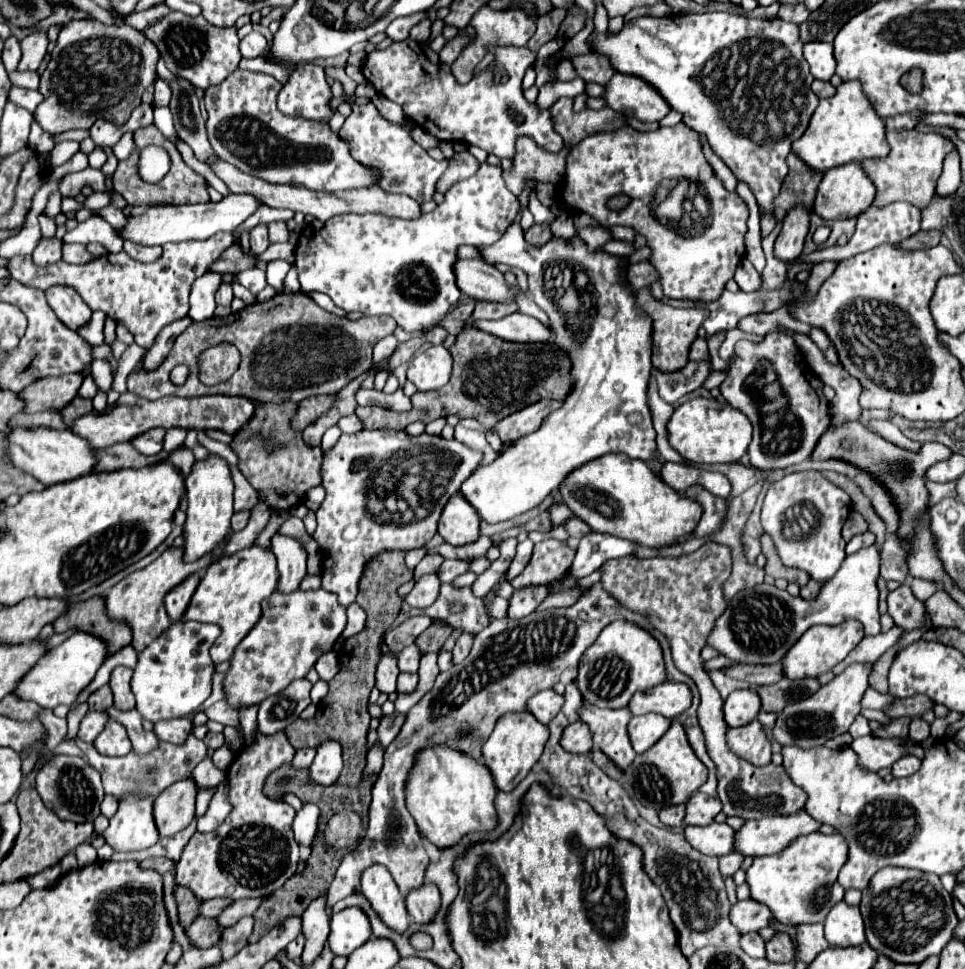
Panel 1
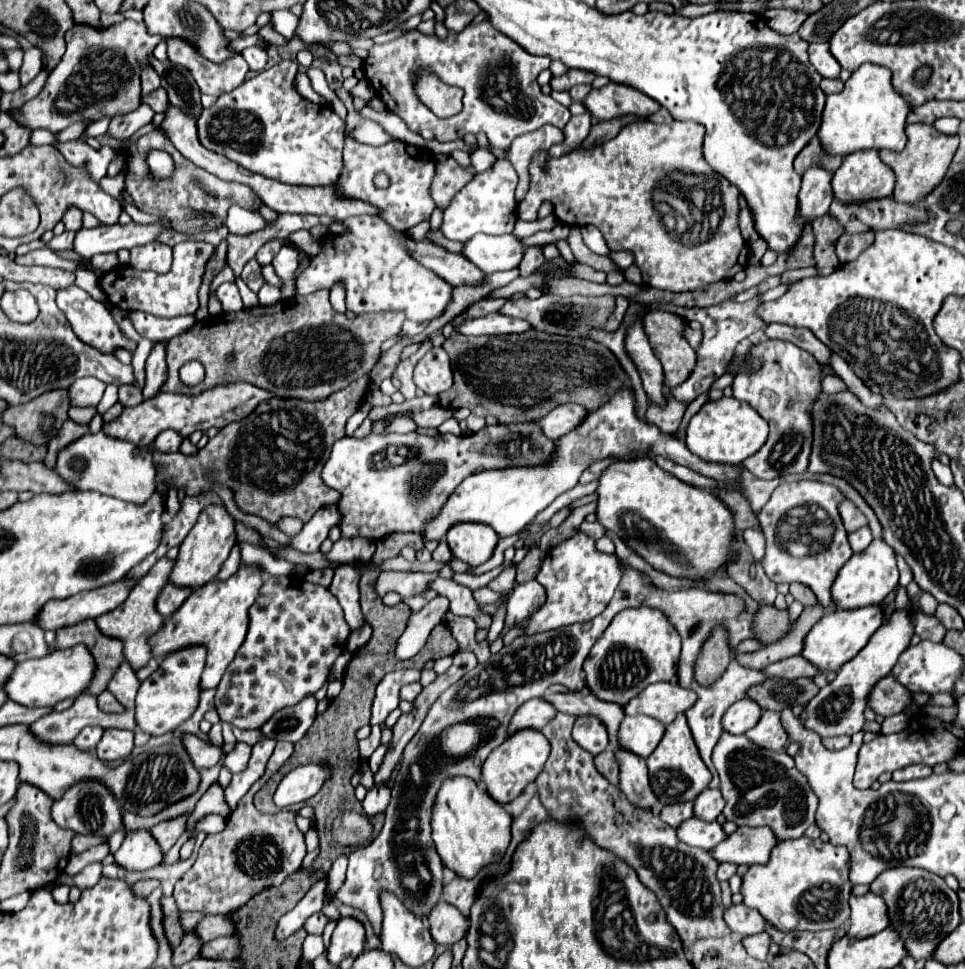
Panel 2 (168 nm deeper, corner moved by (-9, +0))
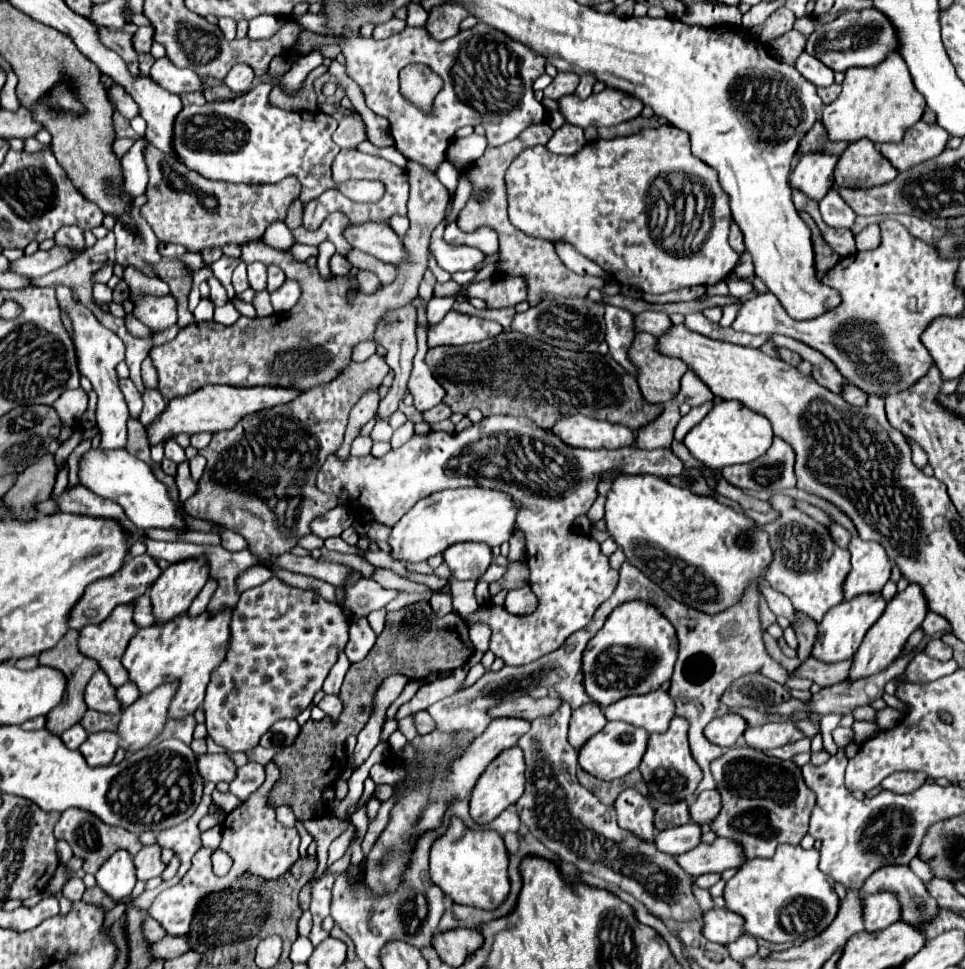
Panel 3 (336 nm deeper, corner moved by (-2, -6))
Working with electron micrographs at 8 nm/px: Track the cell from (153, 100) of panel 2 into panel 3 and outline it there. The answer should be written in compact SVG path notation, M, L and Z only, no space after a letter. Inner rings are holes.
M114 83L114 87L112 87L112 91L110 91L110 99L118 105L118 111L120 111L126 119L134 119L134 117L140 115L140 109L136 107L136 101L134 101L120 85L116 85L116 83Z

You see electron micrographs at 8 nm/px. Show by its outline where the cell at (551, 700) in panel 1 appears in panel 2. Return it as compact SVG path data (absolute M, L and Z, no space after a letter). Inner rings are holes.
M531 699L527 703L523 703L515 715L509 721L507 727L507 735L513 735L521 729L543 729L543 725L547 725L547 721L551 721L551 717L555 717L555 709L553 705L547 705L547 701L543 699Z

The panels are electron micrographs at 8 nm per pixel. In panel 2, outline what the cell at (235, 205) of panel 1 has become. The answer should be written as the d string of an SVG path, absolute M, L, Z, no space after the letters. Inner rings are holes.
M101 225L95 229L79 229L73 239L73 251L83 259L91 259L97 253L111 253L119 249L133 249L135 245L145 245L155 241L161 225Z

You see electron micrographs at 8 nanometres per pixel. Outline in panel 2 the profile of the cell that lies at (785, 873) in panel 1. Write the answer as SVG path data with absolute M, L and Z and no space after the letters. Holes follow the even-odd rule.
M789 839L779 841L771 857L765 865L751 865L743 875L741 895L745 905L753 905L767 923L777 927L779 931L823 931L823 929L839 929L849 921L849 897L851 897L851 881L847 877L847 861L849 853L843 847L835 847L831 843L823 843L821 839Z

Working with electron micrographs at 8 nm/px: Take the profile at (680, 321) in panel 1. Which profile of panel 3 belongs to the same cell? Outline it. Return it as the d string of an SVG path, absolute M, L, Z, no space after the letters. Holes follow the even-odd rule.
M636 333L628 351L632 363L638 367L638 385L648 403L666 403L680 391L680 379L688 365L680 359L670 359L656 351L656 337L650 333Z

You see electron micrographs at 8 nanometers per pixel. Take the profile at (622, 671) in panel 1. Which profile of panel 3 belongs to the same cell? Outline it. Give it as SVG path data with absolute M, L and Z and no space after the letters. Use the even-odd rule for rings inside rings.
M622 603L616 611L612 611L604 627L588 641L582 657L584 689L596 705L606 709L622 697L644 695L660 689L664 683L670 681L676 659L678 637L672 623L662 617L650 603Z

